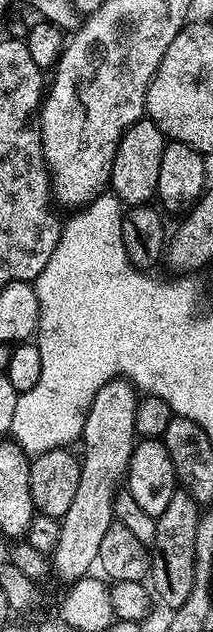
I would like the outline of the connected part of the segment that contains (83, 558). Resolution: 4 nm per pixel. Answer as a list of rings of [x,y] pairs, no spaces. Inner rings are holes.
[[[125,379],[104,383],[104,387],[100,387],[92,399],[92,407],[86,416],[80,438],[81,444],[86,444],[86,454],[80,457],[80,484],[76,486],[72,507],[68,507],[60,519],[58,543],[52,554],[53,568],[64,577],[85,577],[95,568],[100,542],[108,532],[108,527],[115,524],[114,499],[126,480],[136,444],[134,428],[139,400],[135,386]]]

